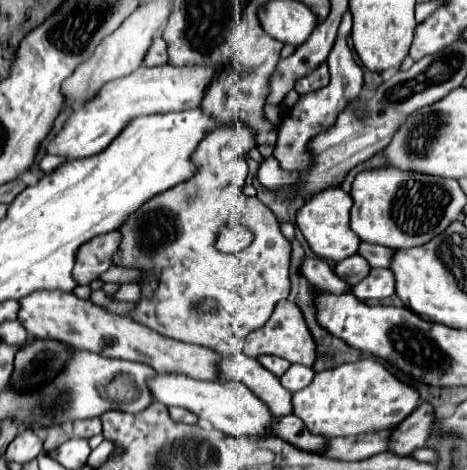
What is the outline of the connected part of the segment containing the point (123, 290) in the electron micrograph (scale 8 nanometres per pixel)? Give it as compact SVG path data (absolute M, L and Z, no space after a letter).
M123 283L115 291L115 295L107 295L107 297L115 301L137 301L141 297L141 287L135 283Z

